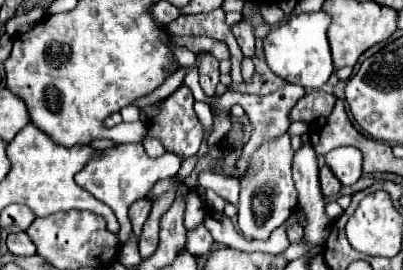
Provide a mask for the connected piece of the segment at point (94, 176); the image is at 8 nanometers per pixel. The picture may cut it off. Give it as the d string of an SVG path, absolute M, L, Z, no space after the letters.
M119 144L115 148L105 150L99 158L93 158L75 176L75 182L81 188L89 190L95 198L105 202L115 212L115 216L121 224L121 230L119 230L117 238L119 238L119 246L123 246L131 236L131 222L129 222L129 216L127 216L129 206L133 202L137 202L139 198L145 198L147 192L155 186L155 182L165 180L165 178L173 178L179 172L181 162L183 162L183 158L177 156L177 154L171 154L171 152L167 152L163 158L147 158L141 144Z

